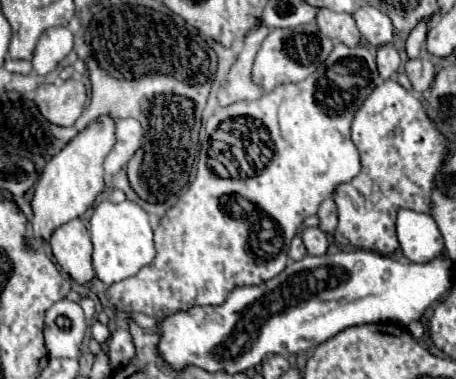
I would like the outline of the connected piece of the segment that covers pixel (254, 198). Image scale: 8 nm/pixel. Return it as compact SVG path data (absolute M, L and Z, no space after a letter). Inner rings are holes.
M336 44L334 50L330 52L328 60L324 62L322 68L318 68L314 74L310 74L306 80L302 82L296 82L296 84L282 84L278 86L276 90L264 94L262 98L258 98L256 102L238 102L238 104L232 104L232 106L226 106L222 108L220 112L216 112L212 116L212 120L216 122L224 122L226 118L236 118L236 116L250 116L254 120L260 120L266 130L270 132L270 138L274 142L274 156L272 160L264 166L264 170L260 174L256 174L254 178L220 178L218 174L214 174L206 160L200 160L198 164L198 170L196 170L196 180L178 196L176 204L172 204L166 214L160 218L160 224L158 228L154 230L154 244L156 244L156 258L144 266L136 276L130 276L126 280L120 280L116 284L112 284L108 290L106 290L106 298L118 308L118 310L126 310L126 312L142 312L142 314L148 314L148 316L154 316L154 318L164 318L164 316L170 316L178 310L186 310L190 306L218 306L226 300L226 296L230 294L232 288L236 286L258 286L270 278L274 278L276 274L280 274L284 268L286 268L286 262L288 262L288 248L290 248L290 240L294 238L294 234L302 228L304 220L312 214L316 214L316 210L320 208L322 200L330 198L334 188L342 182L348 182L352 180L358 172L360 172L360 156L358 156L358 150L356 146L352 144L350 140L350 124L352 124L352 118L356 114L356 110L364 104L364 100L368 98L368 94L372 94L372 90L382 82L378 70L376 70L376 62L374 62L374 56L368 52L368 48L364 46L356 46L356 48L350 48L350 46L344 46L344 44Z

